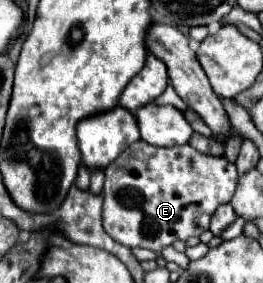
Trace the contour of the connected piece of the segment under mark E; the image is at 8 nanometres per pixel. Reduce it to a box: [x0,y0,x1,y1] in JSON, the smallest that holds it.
[103,140,237,252]

